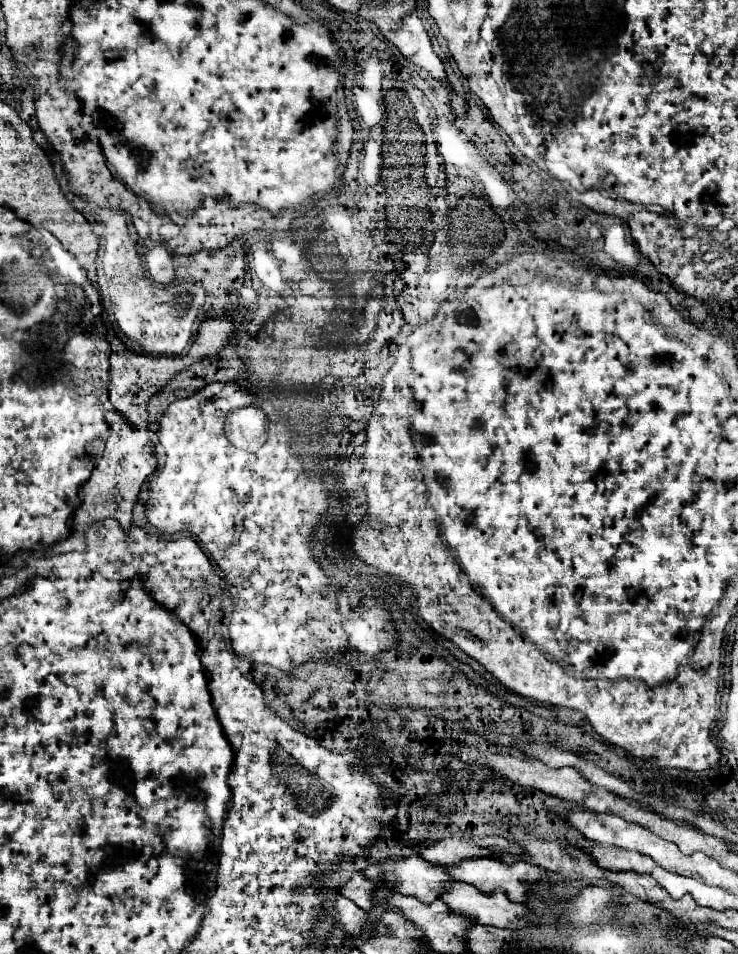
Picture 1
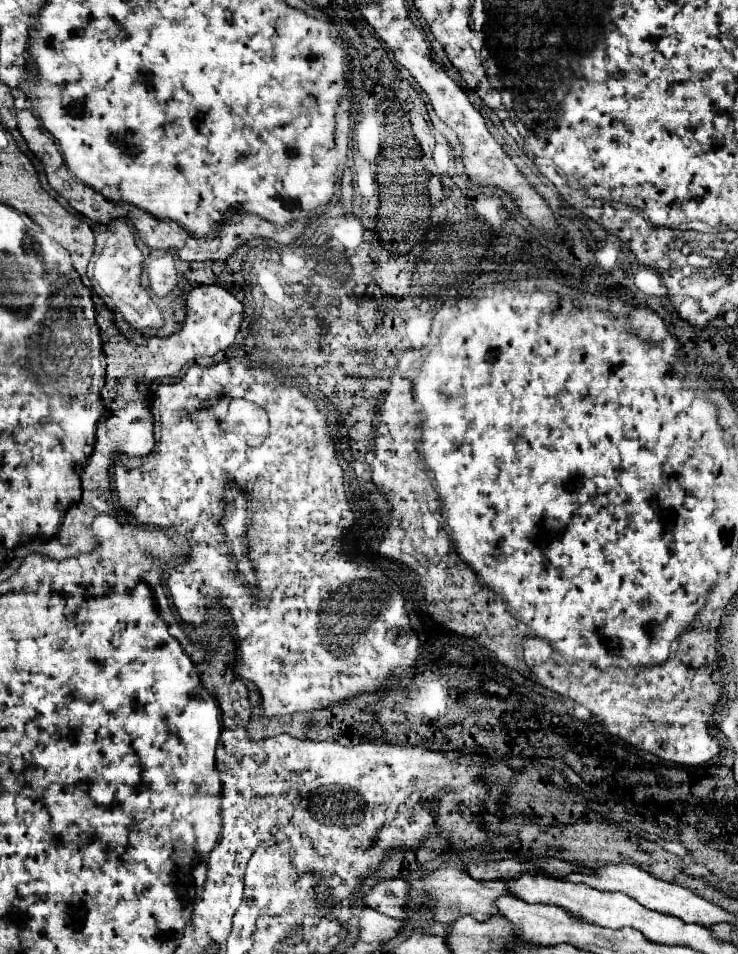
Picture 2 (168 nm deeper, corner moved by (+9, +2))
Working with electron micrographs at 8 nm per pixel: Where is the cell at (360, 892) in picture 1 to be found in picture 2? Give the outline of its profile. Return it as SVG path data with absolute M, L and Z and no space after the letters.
M392 878L392 880L382 880L378 886L374 886L366 896L364 904L372 910L378 910L386 916L392 916L396 920L406 920L408 918L408 892L410 884L402 878Z

